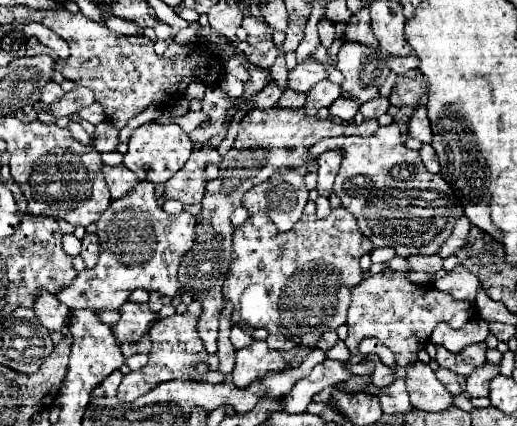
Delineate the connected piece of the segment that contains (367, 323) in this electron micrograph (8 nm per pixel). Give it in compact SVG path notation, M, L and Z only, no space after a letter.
M393 273L391 277L385 275L373 275L363 279L363 283L355 285L351 289L351 307L349 307L349 337L345 339L345 345L355 351L359 341L363 337L377 337L385 347L389 347L401 367L407 363L413 363L417 359L417 353L425 347L431 331L437 323L445 321L453 329L459 329L465 321L471 319L467 313L473 309L467 301L457 301L451 295L435 289L433 285L415 285L405 279L405 273Z

